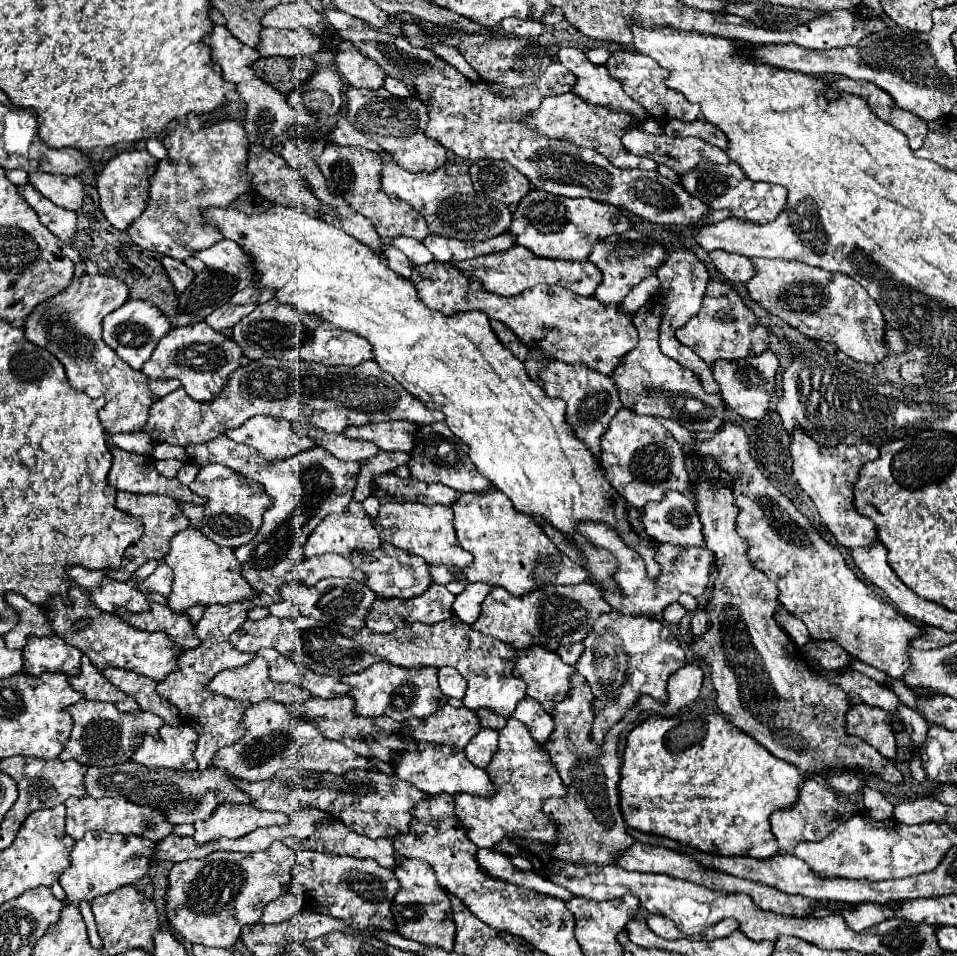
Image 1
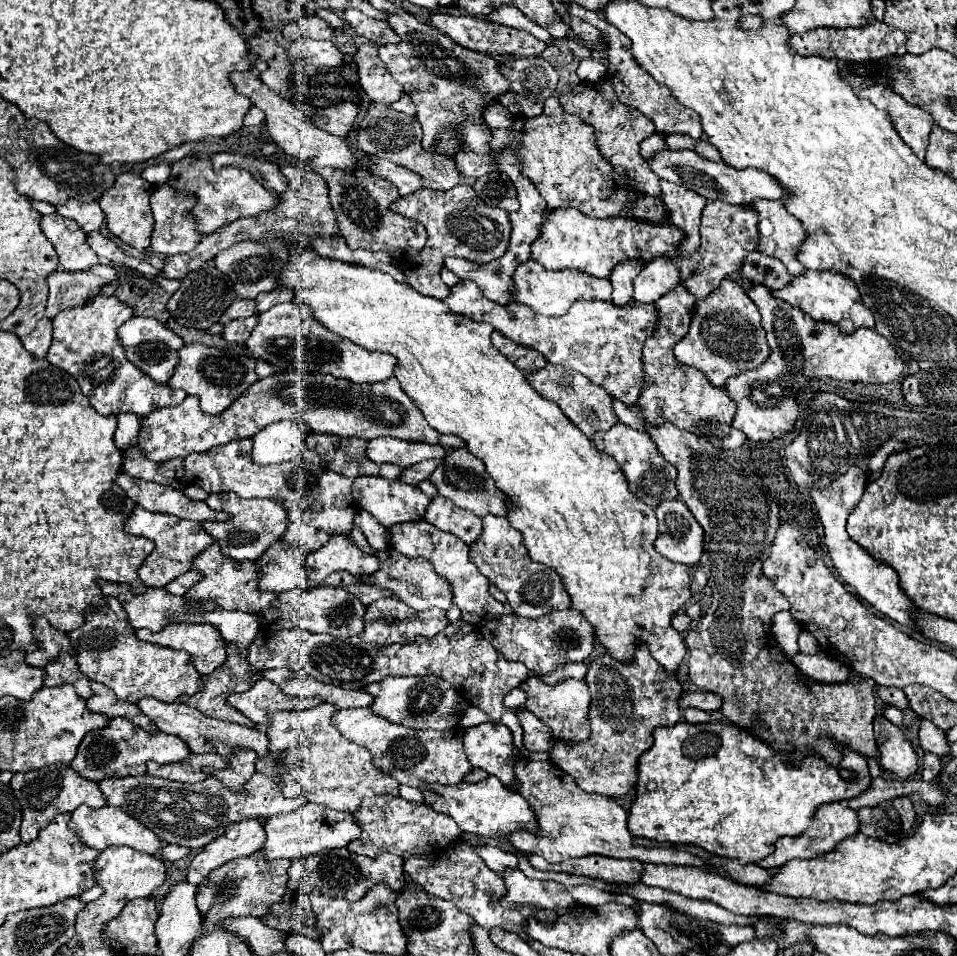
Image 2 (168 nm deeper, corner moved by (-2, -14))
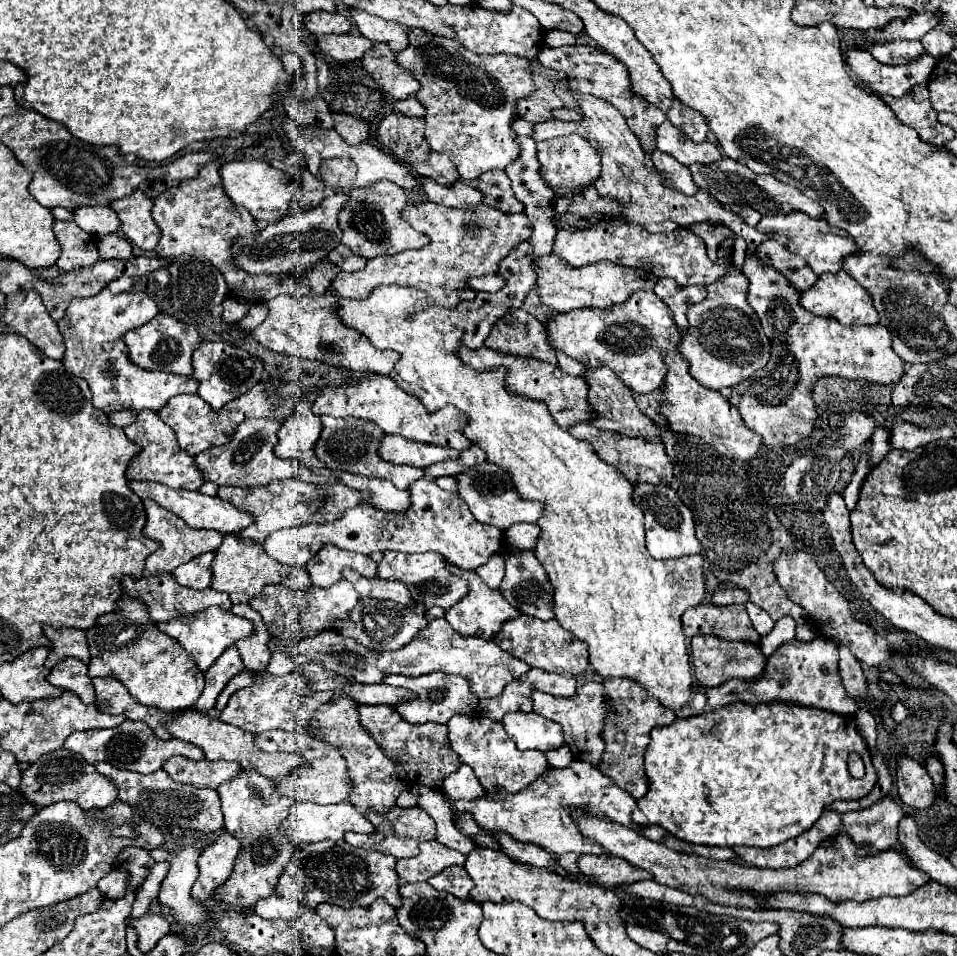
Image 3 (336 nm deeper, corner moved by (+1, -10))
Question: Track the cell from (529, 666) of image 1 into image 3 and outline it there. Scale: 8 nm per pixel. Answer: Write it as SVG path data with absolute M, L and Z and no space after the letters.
M586 683L570 699L544 695L540 691L532 693L532 699L534 699L534 713L538 713L538 715L542 715L546 719L552 719L552 721L562 725L564 737L566 737L566 745L570 747L570 751L574 753L576 759L588 761L592 765L600 763L602 753L604 753L604 739L602 739L604 719L608 717L608 713L614 713L614 709L608 705L608 695L604 695L604 685L602 683Z

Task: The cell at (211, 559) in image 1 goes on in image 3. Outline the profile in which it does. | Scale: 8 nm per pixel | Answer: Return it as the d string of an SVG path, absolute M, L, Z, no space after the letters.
M224 535L224 541L212 561L212 575L212 589L228 593L232 603L248 603L272 583L284 583L292 589L312 587L306 567L284 567L284 563L276 563L272 557L268 557L260 543L252 543L252 539L240 539L236 535Z

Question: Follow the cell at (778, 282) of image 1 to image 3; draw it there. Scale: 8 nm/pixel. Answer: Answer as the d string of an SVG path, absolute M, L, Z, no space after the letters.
M838 271L834 275L832 273L820 275L820 281L812 289L802 293L800 303L812 313L834 317L844 325L876 325L878 323L878 313L872 305L872 297L846 271Z

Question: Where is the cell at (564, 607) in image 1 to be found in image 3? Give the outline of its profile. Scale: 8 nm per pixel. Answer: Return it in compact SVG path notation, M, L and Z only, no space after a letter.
M520 615L518 619L510 619L502 625L502 631L494 639L502 651L526 661L530 667L544 669L546 673L560 673L560 675L580 675L588 671L588 647L572 637L556 619L540 621L536 617Z

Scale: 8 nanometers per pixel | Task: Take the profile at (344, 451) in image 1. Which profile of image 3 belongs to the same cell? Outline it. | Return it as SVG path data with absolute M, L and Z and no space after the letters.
M322 417L322 433L316 443L316 457L332 471L348 471L354 475L364 475L364 477L378 477L378 479L388 479L392 481L398 489L408 489L416 479L424 477L422 469L414 469L408 465L392 465L380 459L378 447L380 439L386 433L380 431L374 423L368 423L366 419L356 419L356 417L346 417L346 419L330 419Z

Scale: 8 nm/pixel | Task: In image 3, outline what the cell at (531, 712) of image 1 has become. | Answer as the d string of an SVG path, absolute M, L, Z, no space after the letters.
M608 679L604 683L606 693L610 695L610 705L614 707L614 715L606 719L606 729L604 729L604 741L606 741L606 751L602 757L602 763L598 765L604 775L608 775L616 785L624 787L634 799L640 799L648 793L648 777L644 771L644 753L650 743L650 731L654 727L670 725L674 723L676 715L668 707L662 707L658 699L652 699L652 705L646 705L648 693L644 687L640 687L636 681L630 679Z

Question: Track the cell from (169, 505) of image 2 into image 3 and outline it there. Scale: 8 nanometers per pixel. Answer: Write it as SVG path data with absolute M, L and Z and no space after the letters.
M130 481L130 489L142 499L154 499L160 507L172 511L174 515L184 519L194 529L214 529L214 531L220 531L220 533L228 535L228 533L244 531L254 521L252 515L248 515L246 511L240 511L240 509L232 507L228 501L224 501L220 497L208 497L200 491L170 489L170 487L164 487L160 483L146 483L146 481Z

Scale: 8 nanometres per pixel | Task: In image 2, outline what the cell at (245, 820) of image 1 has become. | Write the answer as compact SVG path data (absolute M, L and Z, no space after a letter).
M245 819L229 823L227 831L203 847L187 869L187 881L193 885L205 883L209 871L217 869L225 861L247 857L259 851L265 843L265 827L257 819Z

